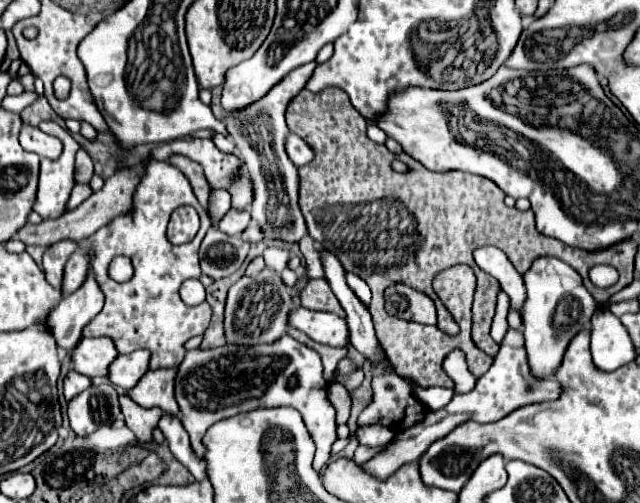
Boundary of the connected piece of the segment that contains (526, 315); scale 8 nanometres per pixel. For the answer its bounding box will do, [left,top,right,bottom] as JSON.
[521,258,597,380]

